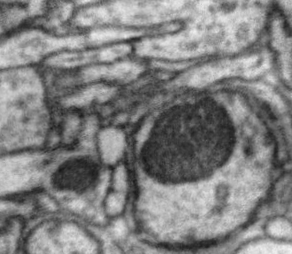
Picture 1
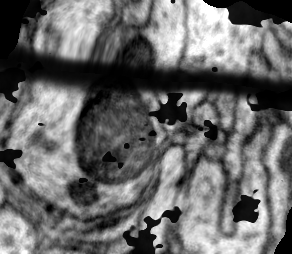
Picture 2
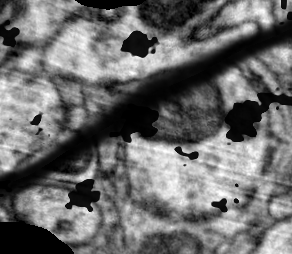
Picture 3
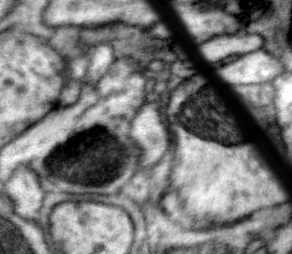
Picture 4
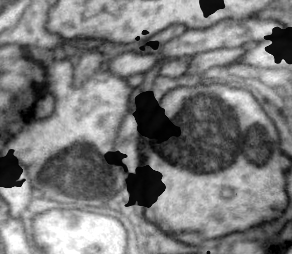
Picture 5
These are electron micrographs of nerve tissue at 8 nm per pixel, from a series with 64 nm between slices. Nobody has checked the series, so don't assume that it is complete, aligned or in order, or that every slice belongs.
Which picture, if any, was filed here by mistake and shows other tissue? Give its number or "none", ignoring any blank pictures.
none

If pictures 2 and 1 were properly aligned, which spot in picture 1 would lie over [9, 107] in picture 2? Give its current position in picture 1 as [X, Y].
[208, 252]

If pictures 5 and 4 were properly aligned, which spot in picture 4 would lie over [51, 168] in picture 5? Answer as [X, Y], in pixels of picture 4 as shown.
[61, 155]

